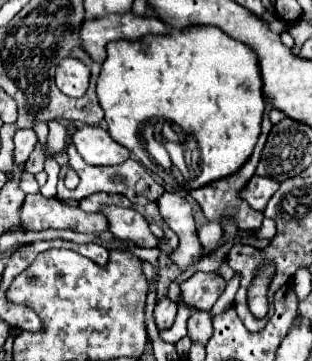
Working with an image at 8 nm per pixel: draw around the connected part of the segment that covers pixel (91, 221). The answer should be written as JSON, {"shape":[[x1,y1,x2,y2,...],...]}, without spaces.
{"shape":[[41,193,27,195,21,207,21,223,27,231,43,229,73,229,79,233,109,231,109,221,103,213,85,213,79,207,63,205,57,199,47,199]]}

